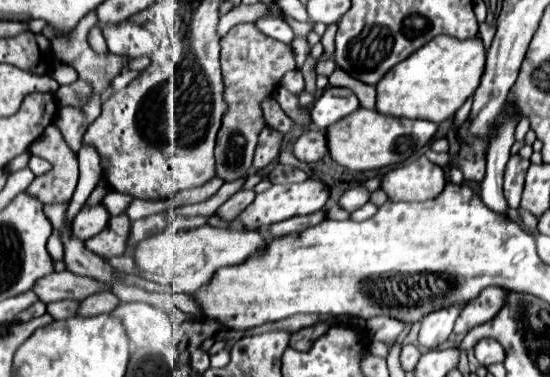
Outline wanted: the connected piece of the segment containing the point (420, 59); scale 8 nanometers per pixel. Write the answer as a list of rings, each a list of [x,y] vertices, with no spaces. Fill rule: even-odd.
[[[435,36],[429,44],[425,44],[417,52],[413,52],[407,60],[399,62],[395,68],[391,68],[391,72],[387,72],[387,76],[383,76],[379,80],[375,110],[379,110],[385,116],[409,118],[409,120],[419,118],[419,120],[429,120],[429,122],[439,124],[439,122],[451,118],[463,106],[463,102],[469,96],[473,96],[473,92],[477,90],[477,86],[481,82],[483,68],[485,68],[485,48],[483,48],[481,40],[477,40],[477,38],[455,40],[451,36]]]

